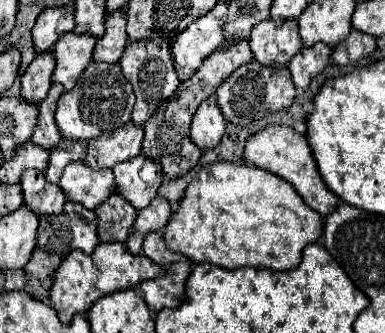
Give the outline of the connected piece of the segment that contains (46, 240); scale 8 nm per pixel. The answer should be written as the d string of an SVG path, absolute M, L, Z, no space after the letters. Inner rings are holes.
M65 203L65 209L61 215L55 217L45 217L39 221L39 229L37 229L37 247L31 255L31 261L23 267L25 277L29 279L37 279L41 283L41 287L49 293L53 279L55 279L55 271L59 269L63 257L75 249L83 251L83 253L93 253L95 247L99 245L99 237L97 237L97 217L93 211L83 209L83 205L75 205L75 203Z

